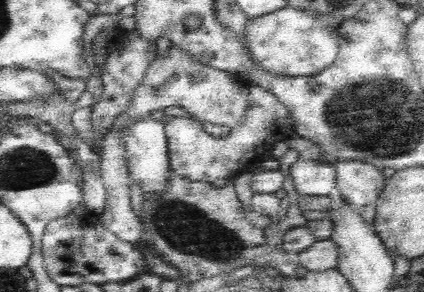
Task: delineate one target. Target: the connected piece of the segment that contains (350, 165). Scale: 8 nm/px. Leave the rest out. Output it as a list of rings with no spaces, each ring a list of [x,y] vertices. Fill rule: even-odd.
[[[336,160],[332,161],[332,164],[337,175],[335,193],[339,198],[349,202],[358,210],[364,205],[376,204],[377,198],[386,184],[385,175],[381,170],[369,162],[357,160]]]

